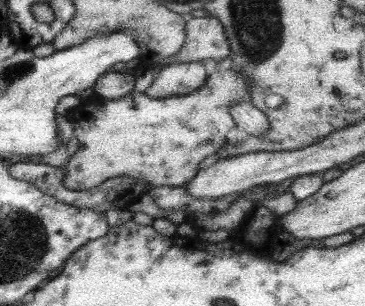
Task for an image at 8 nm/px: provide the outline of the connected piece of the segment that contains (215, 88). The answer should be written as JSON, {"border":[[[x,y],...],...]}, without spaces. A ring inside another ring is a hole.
{"border":[[[233,69],[215,71],[197,90],[167,99],[150,98],[134,90],[112,100],[91,97],[91,101],[73,107],[65,115],[72,125],[72,137],[80,145],[59,168],[63,185],[83,191],[117,176],[139,179],[137,182],[143,182],[146,190],[159,185],[185,185],[197,173],[197,161],[215,155],[225,143],[227,131],[236,127],[229,108],[243,100],[251,101],[249,85]]]}

